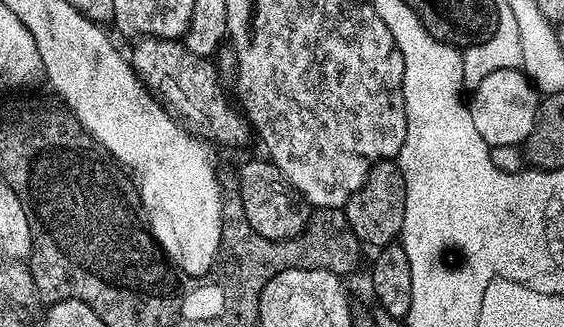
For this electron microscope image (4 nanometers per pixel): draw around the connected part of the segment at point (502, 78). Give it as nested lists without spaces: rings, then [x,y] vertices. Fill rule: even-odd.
[[[520,68],[494,70],[494,74],[489,74],[482,78],[482,82],[478,82],[471,96],[472,131],[482,134],[489,146],[523,145],[530,130],[534,130],[538,93]]]

